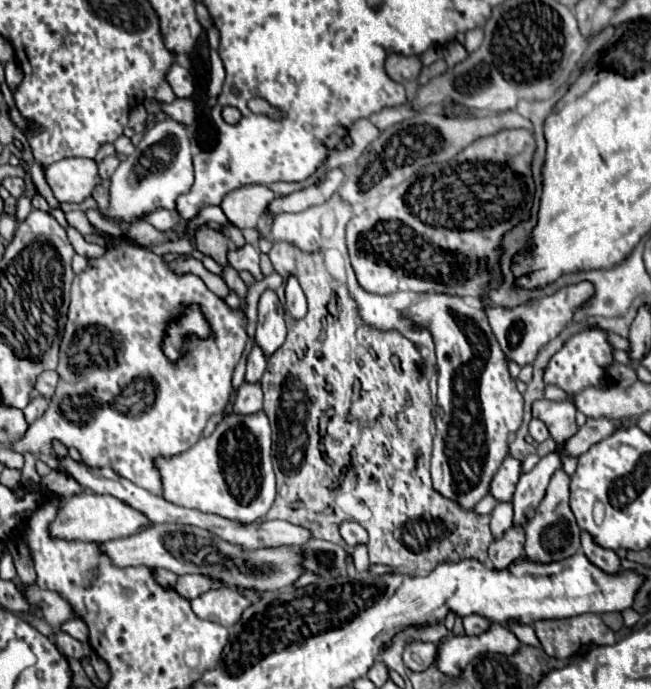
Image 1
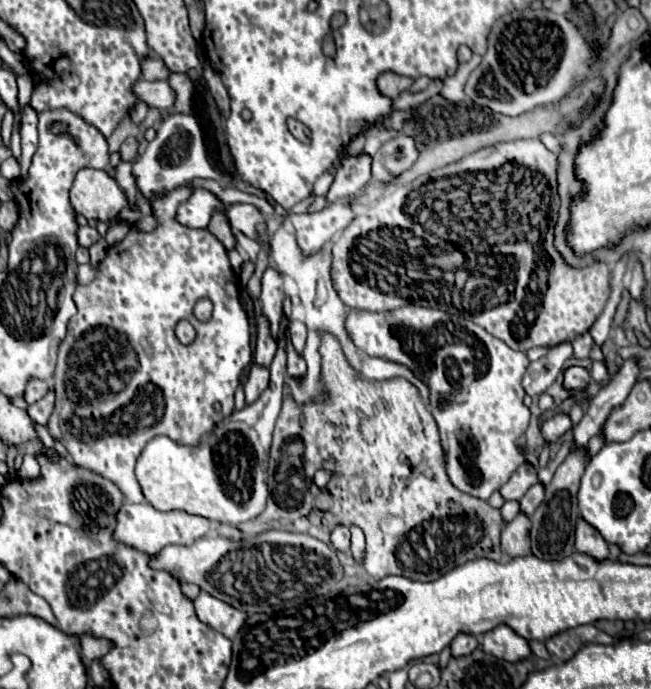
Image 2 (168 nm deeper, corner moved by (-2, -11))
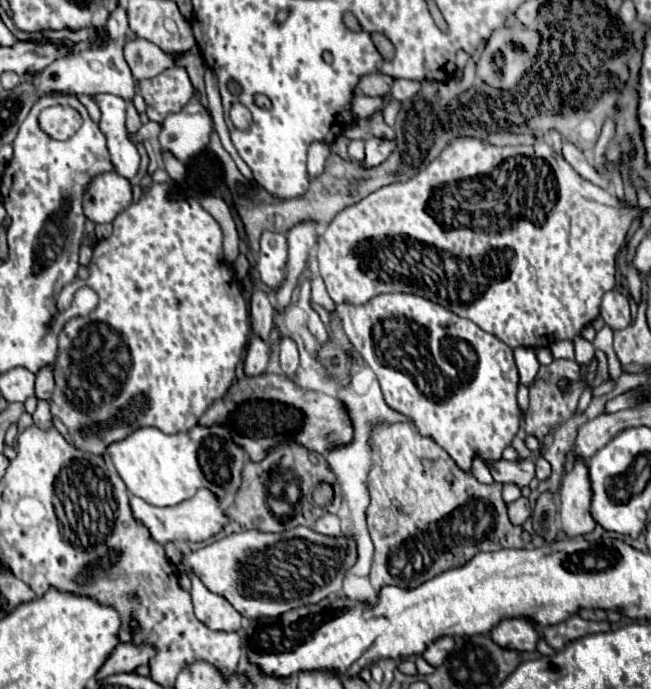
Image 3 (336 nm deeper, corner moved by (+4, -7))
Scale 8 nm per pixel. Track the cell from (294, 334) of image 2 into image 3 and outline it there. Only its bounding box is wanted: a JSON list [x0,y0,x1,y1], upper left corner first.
[280,336,298,378]

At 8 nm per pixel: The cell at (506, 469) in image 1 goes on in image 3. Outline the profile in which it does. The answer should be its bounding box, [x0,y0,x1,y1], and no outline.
[490,458,534,488]

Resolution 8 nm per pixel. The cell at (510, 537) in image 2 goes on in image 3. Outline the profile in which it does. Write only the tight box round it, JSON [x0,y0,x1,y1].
[508,498,532,526]

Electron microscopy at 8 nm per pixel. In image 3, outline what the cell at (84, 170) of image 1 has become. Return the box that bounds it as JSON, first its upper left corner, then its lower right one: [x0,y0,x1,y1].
[82,172,130,224]

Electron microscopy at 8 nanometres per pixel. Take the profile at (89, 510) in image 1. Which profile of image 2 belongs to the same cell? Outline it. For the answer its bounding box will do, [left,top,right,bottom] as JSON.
[114,500,210,554]

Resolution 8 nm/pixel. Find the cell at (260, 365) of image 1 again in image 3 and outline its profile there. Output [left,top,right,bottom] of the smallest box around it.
[250,290,274,342]

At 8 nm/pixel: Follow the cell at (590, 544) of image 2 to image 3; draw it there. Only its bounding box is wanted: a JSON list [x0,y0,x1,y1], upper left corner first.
[560,462,596,538]

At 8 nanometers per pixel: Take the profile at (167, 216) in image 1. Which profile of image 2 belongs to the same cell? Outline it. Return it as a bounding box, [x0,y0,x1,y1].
[110,152,136,206]

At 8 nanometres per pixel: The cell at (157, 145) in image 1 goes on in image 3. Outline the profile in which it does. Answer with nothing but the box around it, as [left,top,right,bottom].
[158,100,210,162]

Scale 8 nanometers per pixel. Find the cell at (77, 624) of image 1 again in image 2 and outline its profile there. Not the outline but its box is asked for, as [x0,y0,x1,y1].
[82,636,112,660]

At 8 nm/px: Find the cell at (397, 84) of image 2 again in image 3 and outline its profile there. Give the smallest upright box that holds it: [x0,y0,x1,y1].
[358,74,394,96]

